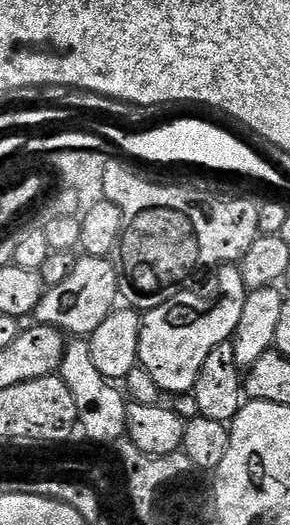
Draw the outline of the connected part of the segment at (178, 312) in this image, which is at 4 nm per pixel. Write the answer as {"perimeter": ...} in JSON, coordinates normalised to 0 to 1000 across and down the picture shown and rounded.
{"perimeter":[[[772,505],[741,522],[745,541],[707,562],[672,562],[662,550],[610,552],[583,560],[566,579],[493,594],[472,661],[476,691],[559,743],[583,745],[583,754],[652,750],[683,726],[697,688],[724,680],[724,665],[790,651],[810,640],[848,560],[828,510]]]}

